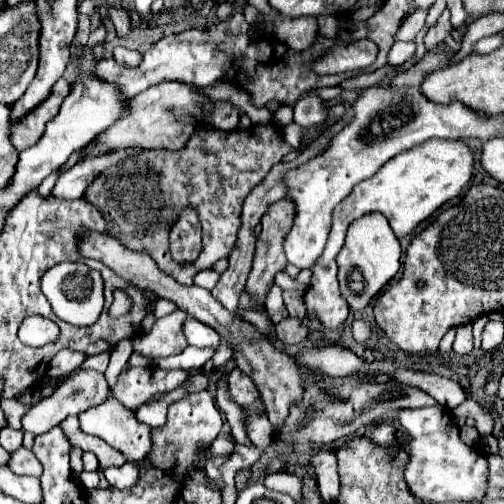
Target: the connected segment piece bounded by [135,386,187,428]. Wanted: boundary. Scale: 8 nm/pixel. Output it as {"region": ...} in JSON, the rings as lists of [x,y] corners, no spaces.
{"region":[[[179,386],[179,388],[163,394],[159,400],[149,402],[149,404],[143,404],[143,406],[135,412],[135,416],[137,416],[137,420],[141,420],[143,424],[147,424],[147,426],[151,426],[151,428],[159,428],[159,426],[163,426],[163,424],[167,422],[167,412],[165,412],[165,410],[169,408],[169,402],[179,400],[179,398],[183,398],[185,394],[187,394],[187,390],[185,390],[183,386]]]}

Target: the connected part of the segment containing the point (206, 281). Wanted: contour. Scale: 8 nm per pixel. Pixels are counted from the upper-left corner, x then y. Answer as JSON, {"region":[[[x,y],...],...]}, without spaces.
{"region":[[[212,269],[202,270],[194,277],[194,285],[212,290],[217,284],[220,275]]]}

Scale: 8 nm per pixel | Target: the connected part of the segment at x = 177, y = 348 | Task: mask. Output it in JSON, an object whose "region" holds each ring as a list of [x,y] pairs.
{"region":[[[177,308],[169,316],[159,318],[147,336],[143,334],[143,336],[135,336],[131,340],[133,342],[133,352],[143,354],[151,360],[183,352],[187,348],[187,340],[183,336],[181,326],[187,320],[187,316],[189,314],[185,310]]]}

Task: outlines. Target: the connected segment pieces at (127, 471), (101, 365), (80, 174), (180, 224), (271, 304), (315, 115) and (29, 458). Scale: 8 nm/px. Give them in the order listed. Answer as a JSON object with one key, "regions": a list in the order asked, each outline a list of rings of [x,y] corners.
{"regions":[[[[111,467],[103,470],[103,476],[107,482],[115,488],[131,488],[141,478],[141,468],[136,467]]],[[[101,352],[101,354],[95,354],[95,356],[87,356],[85,362],[83,362],[83,368],[105,372],[107,370],[107,362],[109,362],[109,352]]],[[[115,150],[115,154],[103,154],[103,158],[81,158],[73,168],[65,170],[55,188],[53,194],[57,198],[79,198],[83,196],[85,188],[93,182],[93,178],[97,178],[103,170],[117,166],[123,162],[123,158],[141,154],[143,150]]],[[[191,206],[183,208],[177,222],[171,226],[169,246],[175,262],[197,260],[201,252],[201,222],[197,218],[197,212]]],[[[279,286],[271,288],[271,294],[267,296],[265,312],[267,312],[267,316],[271,318],[273,324],[277,324],[277,322],[281,322],[281,320],[285,320],[289,316],[285,306],[283,306],[283,300],[281,300],[281,288]]],[[[305,94],[303,98],[299,98],[299,100],[293,104],[295,124],[299,124],[299,126],[303,126],[303,128],[321,124],[321,122],[327,118],[327,112],[323,112],[321,104],[323,104],[323,100],[317,98],[315,94]]],[[[23,446],[11,454],[11,462],[7,466],[15,474],[27,474],[27,476],[35,476],[35,478],[39,478],[41,470],[43,470],[39,460],[35,458],[35,454]]]]}

